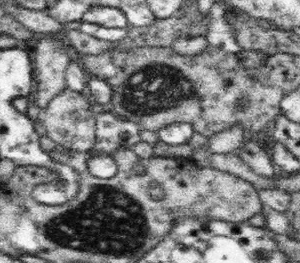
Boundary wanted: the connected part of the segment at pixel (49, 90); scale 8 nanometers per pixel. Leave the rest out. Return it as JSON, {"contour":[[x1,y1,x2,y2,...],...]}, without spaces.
{"contour":[[46,37,36,41,36,47,30,50,33,61,33,71,38,87,34,95,34,104,42,109,46,104,65,89,66,69,70,62,68,47,62,43,62,39]]}

